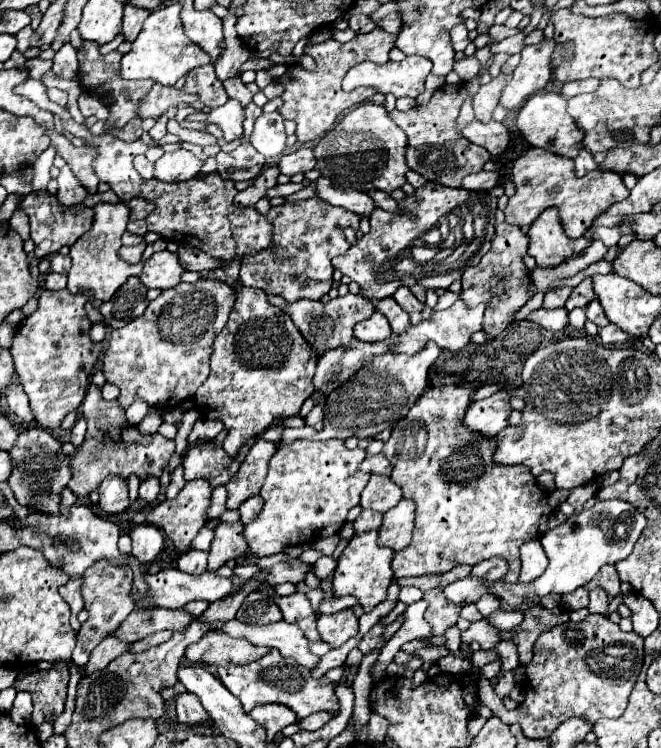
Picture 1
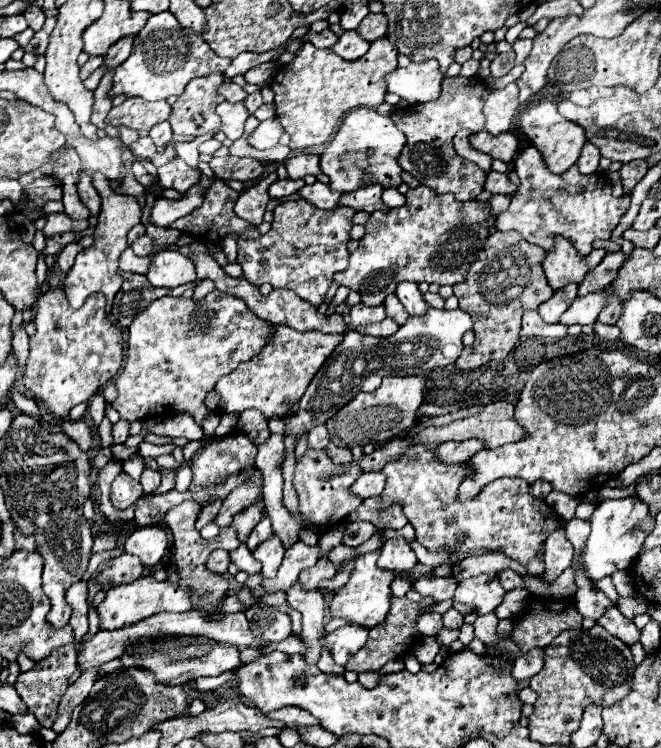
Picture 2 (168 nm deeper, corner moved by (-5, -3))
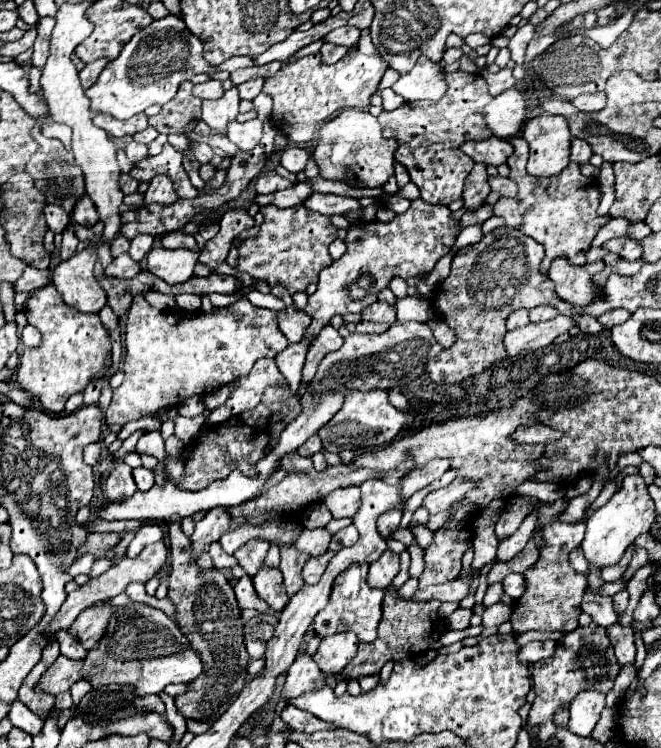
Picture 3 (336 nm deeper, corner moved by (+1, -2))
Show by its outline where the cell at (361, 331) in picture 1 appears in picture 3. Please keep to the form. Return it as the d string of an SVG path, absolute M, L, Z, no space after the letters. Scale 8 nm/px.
M363 321L363 323L347 323L347 329L351 333L383 333L389 329L389 323L373 323L373 321Z

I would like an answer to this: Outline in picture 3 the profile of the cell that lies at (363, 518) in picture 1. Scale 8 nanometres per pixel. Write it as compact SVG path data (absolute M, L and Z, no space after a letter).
M349 525L349 527L345 527L345 529L341 529L341 531L337 531L337 533L333 535L329 549L337 553L337 551L343 549L343 547L351 547L351 545L357 541L357 537L359 537L359 535L357 535L355 527Z

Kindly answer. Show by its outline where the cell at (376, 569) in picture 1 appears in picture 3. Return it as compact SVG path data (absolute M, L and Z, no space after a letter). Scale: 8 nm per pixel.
M351 565L333 581L329 603L313 619L313 631L321 639L345 631L357 633L359 641L363 643L371 643L377 639L377 625L381 621L381 601L385 597L385 591L371 589L367 585L367 569L369 565Z

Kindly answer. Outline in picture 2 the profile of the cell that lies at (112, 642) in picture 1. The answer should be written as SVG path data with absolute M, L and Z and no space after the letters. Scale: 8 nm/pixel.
M97 666L97 668L87 668L85 672L81 672L79 680L67 688L67 692L65 692L65 696L63 696L61 704L59 704L59 716L57 716L55 726L53 726L55 732L65 730L65 726L67 726L69 720L71 720L73 708L87 698L89 690L93 688L93 684L95 684L95 680L97 680L97 676L99 676L99 670L101 670L99 666Z

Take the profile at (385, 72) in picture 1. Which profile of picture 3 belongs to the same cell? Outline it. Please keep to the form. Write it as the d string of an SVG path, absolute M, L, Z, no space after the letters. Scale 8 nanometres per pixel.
M421 57L415 63L411 73L399 77L399 81L393 85L393 91L399 93L405 101L419 101L419 99L437 101L437 99L441 99L447 91L443 65L433 63L427 57Z

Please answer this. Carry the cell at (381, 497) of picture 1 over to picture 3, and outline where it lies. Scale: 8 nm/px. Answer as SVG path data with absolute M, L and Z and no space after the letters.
M391 509L391 511L383 513L377 519L377 531L379 531L379 535L383 535L387 539L393 531L397 531L401 527L401 517L403 517L401 509Z

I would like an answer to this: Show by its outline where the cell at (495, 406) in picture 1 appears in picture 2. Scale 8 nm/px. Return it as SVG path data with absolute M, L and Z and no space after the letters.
M467 438L463 442L445 442L439 446L439 460L445 460L445 462L465 462L469 460L475 452L483 450L485 448L485 442L479 440L479 438Z

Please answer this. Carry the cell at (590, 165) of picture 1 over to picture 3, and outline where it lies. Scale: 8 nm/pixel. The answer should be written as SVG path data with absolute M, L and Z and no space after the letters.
M577 137L571 139L571 161L575 161L575 163L589 163L591 155L593 153L591 153L591 147L587 145L587 141L577 139Z

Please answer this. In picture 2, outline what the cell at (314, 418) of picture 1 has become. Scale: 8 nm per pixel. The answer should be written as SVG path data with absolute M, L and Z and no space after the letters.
M317 424L309 430L309 448L325 448L329 444L329 432L325 424Z

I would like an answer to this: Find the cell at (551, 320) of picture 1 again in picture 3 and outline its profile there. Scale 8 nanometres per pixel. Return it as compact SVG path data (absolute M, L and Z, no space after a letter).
M517 309L507 317L507 329L513 331L517 327L523 327L529 323L529 311L527 309Z

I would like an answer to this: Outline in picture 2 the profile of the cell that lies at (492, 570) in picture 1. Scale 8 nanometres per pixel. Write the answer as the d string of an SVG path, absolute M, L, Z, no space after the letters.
M511 568L501 570L501 572L499 572L499 580L501 580L501 586L503 586L505 590L513 590L513 588L517 588L517 586L523 586L521 576L519 576L517 572L513 572Z

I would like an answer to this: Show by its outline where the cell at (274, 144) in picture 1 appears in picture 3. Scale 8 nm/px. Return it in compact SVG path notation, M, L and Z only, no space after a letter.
M251 119L251 121L245 121L245 123L231 121L227 125L229 141L235 143L243 151L251 151L251 147L255 147L259 143L261 135L263 135L263 123L259 119Z

